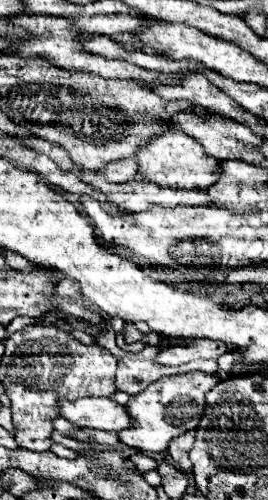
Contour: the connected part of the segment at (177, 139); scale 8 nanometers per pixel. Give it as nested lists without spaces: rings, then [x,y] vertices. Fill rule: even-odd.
[[[166,130],[164,134],[156,134],[148,138],[146,144],[138,146],[136,150],[138,160],[138,172],[142,178],[148,178],[150,182],[158,186],[168,188],[208,188],[218,180],[218,160],[212,156],[206,156],[202,146],[194,142],[184,132]]]

